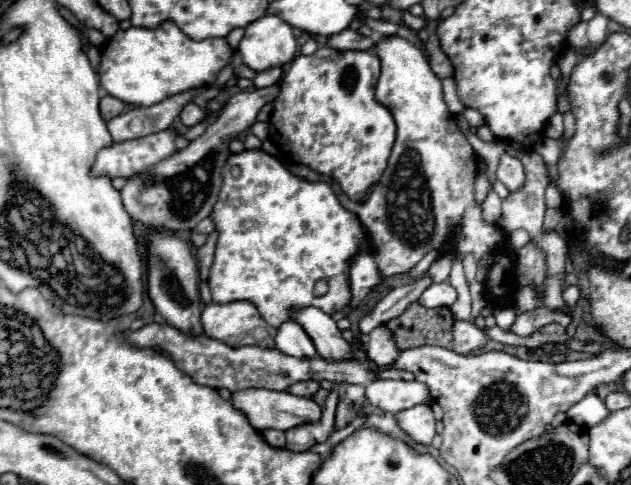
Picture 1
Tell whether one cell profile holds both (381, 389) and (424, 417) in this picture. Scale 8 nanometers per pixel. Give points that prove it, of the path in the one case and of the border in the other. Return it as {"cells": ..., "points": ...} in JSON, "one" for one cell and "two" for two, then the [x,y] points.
{"cells":"two","points":[[394,416],[398,412],[401,412],[402,410],[407,410],[420,404],[430,405]]}

